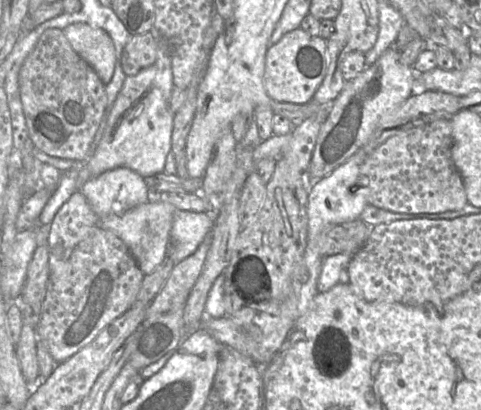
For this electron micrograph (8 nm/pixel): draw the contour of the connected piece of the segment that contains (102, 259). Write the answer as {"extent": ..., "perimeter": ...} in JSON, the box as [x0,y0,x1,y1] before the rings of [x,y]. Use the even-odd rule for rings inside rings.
{"extent":[39,189,144,363],"perimeter":[[[77,189],[51,221],[48,235],[49,269],[39,335],[57,363],[93,342],[99,333],[135,303],[144,278],[127,245],[99,225],[99,216]]]}

